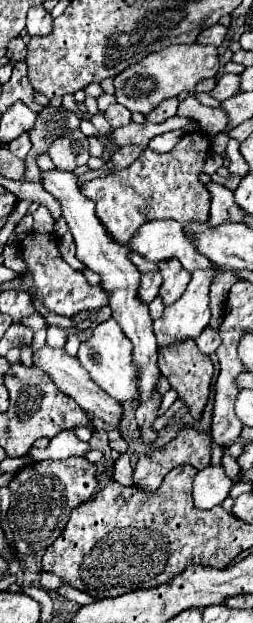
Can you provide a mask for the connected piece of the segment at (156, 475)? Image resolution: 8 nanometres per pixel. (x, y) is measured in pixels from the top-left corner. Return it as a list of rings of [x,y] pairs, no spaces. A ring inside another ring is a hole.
[[[183,429],[167,443],[167,447],[150,449],[143,454],[134,468],[133,483],[145,491],[157,491],[163,477],[179,467],[191,465],[205,469],[211,461],[211,439],[195,429]]]

